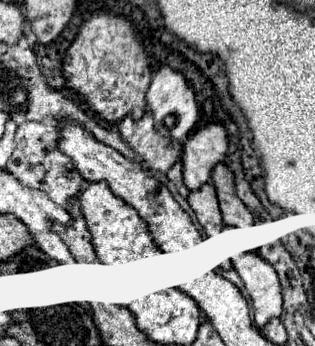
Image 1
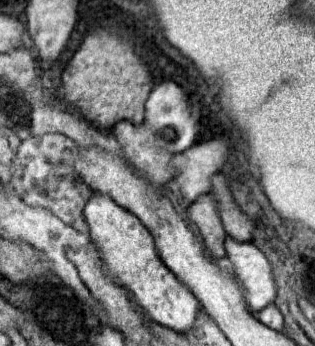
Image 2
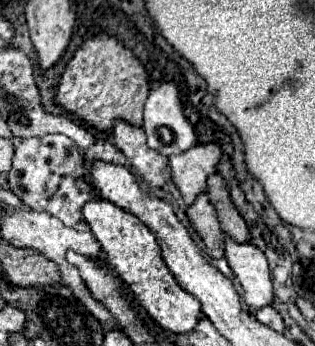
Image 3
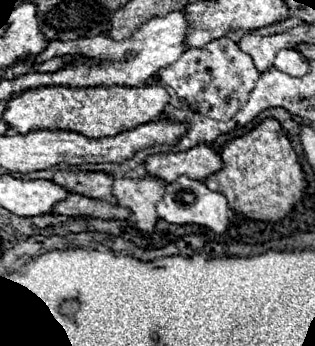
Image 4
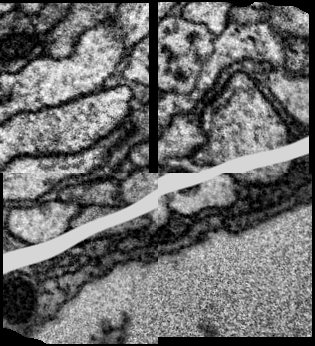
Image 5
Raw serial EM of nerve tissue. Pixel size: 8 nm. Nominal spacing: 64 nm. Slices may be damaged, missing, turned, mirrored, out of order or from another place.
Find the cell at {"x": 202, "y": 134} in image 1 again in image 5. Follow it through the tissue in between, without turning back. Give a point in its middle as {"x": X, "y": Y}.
{"x": 147, "y": 185}

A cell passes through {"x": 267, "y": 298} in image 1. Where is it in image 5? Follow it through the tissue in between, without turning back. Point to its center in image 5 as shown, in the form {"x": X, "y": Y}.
{"x": 41, "y": 225}

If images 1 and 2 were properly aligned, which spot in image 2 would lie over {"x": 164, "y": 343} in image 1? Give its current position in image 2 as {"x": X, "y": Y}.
{"x": 159, "y": 324}

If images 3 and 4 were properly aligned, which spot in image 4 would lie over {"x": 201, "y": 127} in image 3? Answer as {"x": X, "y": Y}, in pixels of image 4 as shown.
{"x": 172, "y": 235}

